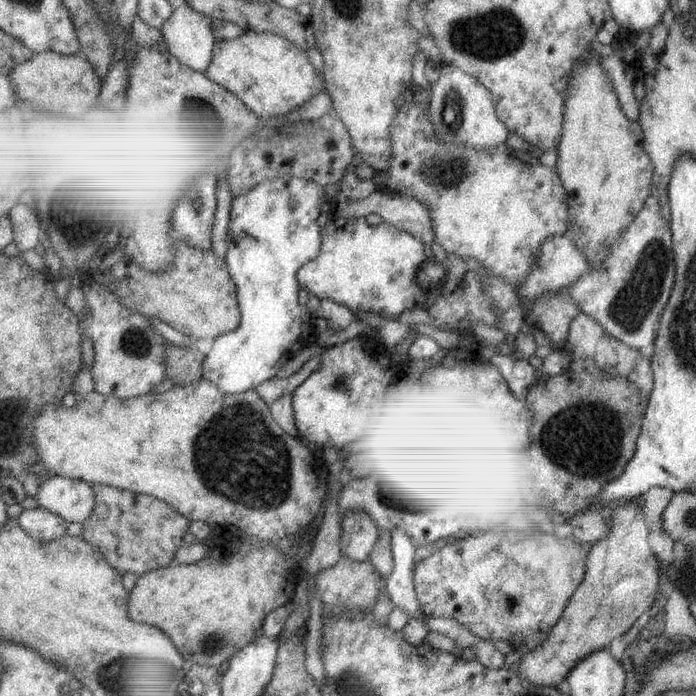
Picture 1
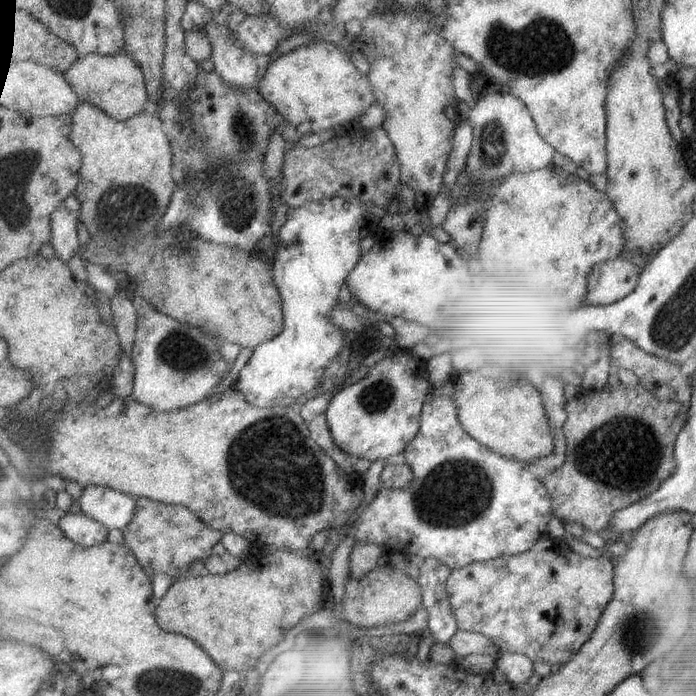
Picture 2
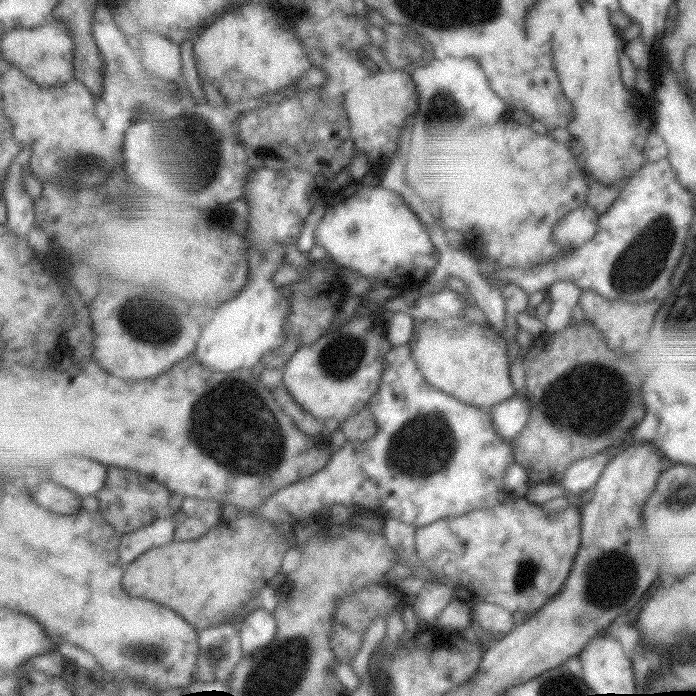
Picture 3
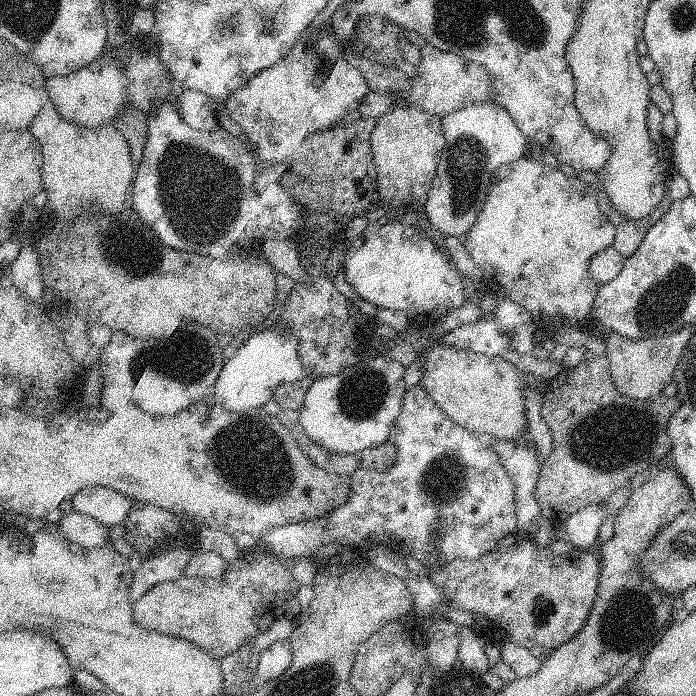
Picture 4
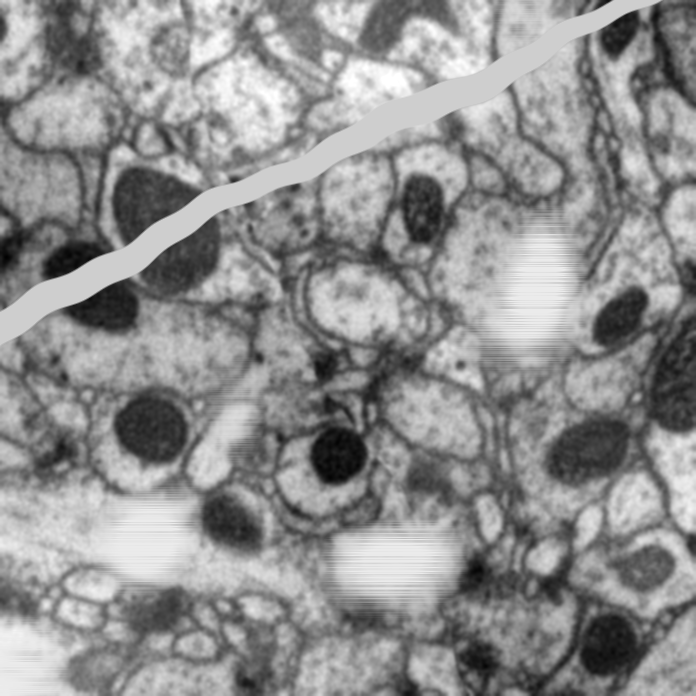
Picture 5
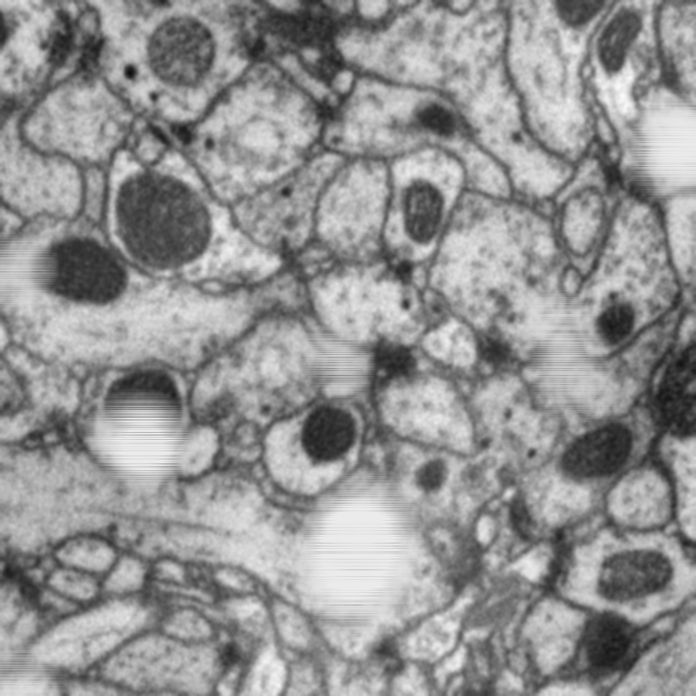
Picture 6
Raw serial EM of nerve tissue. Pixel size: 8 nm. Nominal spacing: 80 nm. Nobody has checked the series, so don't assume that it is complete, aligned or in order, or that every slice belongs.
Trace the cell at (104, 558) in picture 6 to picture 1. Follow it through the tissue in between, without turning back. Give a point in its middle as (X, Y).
(73, 500)

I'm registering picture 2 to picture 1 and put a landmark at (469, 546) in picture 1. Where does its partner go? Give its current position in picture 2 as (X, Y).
(502, 562)

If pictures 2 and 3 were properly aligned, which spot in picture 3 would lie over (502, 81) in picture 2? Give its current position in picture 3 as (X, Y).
(429, 40)

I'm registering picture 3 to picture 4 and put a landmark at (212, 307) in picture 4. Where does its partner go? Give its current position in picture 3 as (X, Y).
(191, 275)

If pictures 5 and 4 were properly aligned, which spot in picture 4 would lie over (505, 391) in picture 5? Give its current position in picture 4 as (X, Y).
(543, 367)

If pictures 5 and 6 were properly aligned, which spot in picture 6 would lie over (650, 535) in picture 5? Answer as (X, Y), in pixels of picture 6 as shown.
(650, 538)

